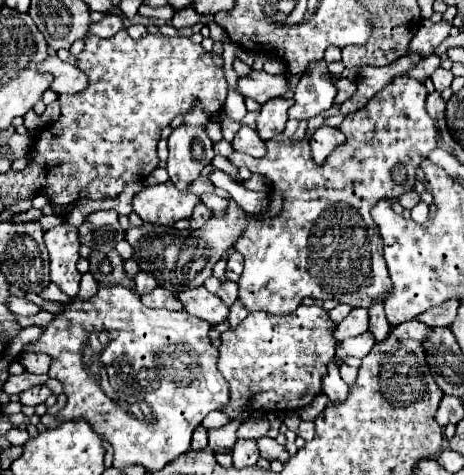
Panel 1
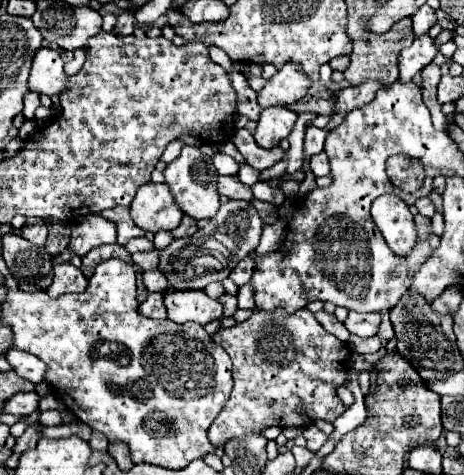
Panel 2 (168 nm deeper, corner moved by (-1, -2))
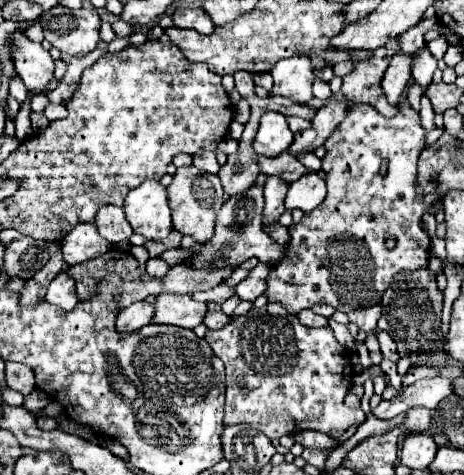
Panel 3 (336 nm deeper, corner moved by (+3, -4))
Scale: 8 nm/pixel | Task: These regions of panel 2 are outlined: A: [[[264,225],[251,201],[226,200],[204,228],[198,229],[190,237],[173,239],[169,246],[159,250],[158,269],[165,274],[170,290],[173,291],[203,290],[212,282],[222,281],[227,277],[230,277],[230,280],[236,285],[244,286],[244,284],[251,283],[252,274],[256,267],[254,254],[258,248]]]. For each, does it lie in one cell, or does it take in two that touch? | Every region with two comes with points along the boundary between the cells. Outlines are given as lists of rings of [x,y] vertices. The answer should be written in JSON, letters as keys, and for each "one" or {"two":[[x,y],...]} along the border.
{"A":{"two":[[253,255],[248,254],[244,257],[231,270],[229,276]]}}

